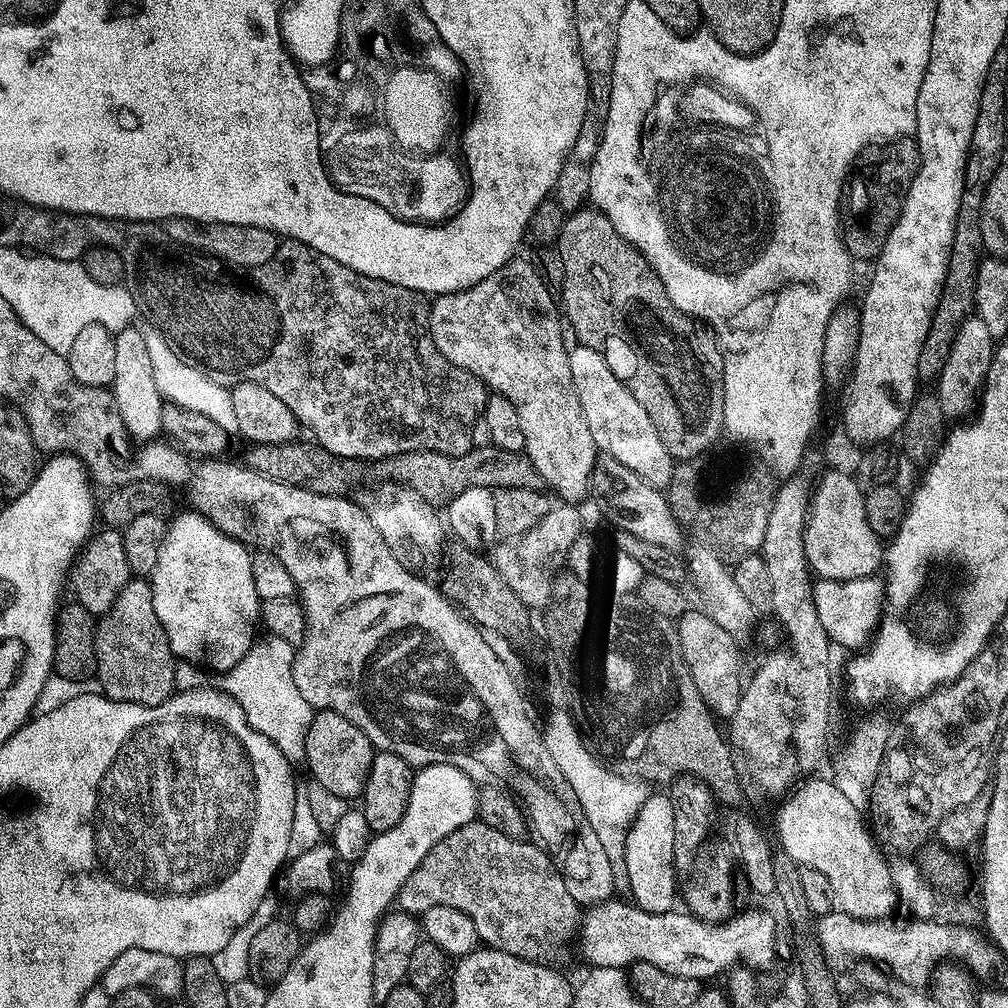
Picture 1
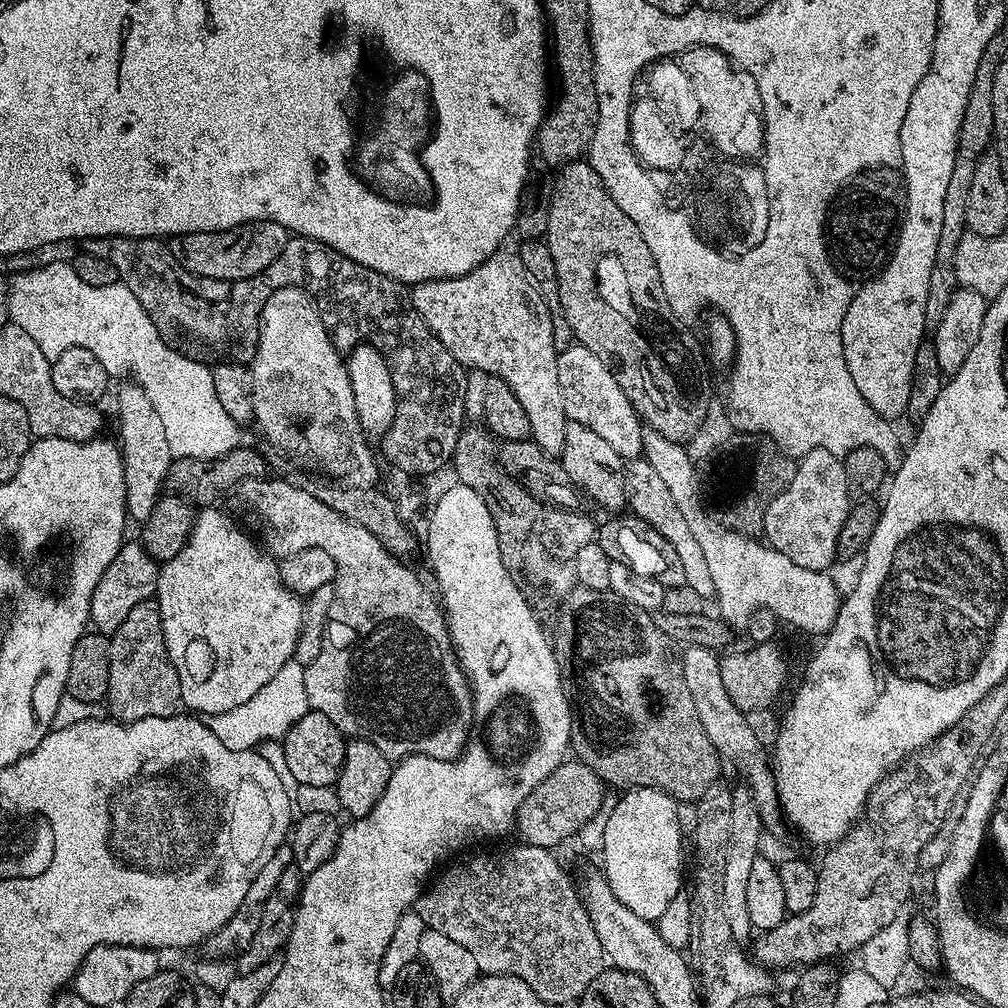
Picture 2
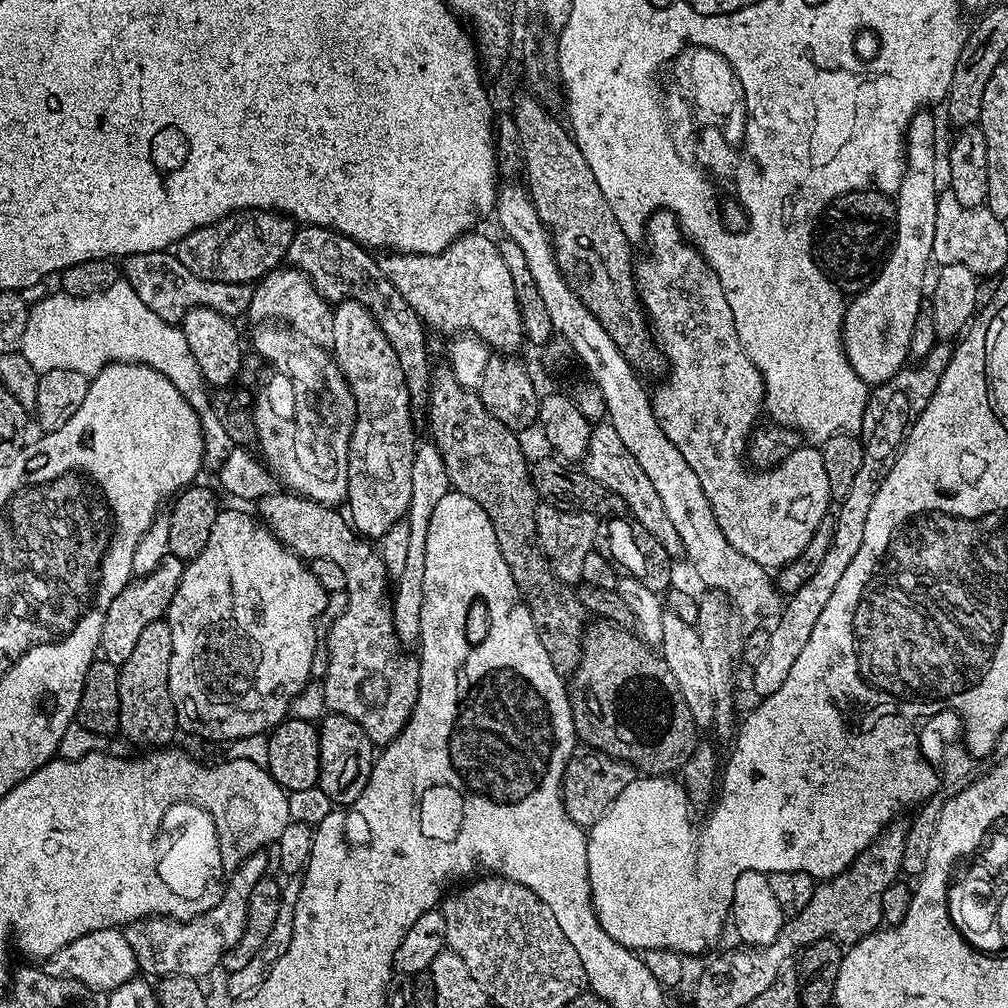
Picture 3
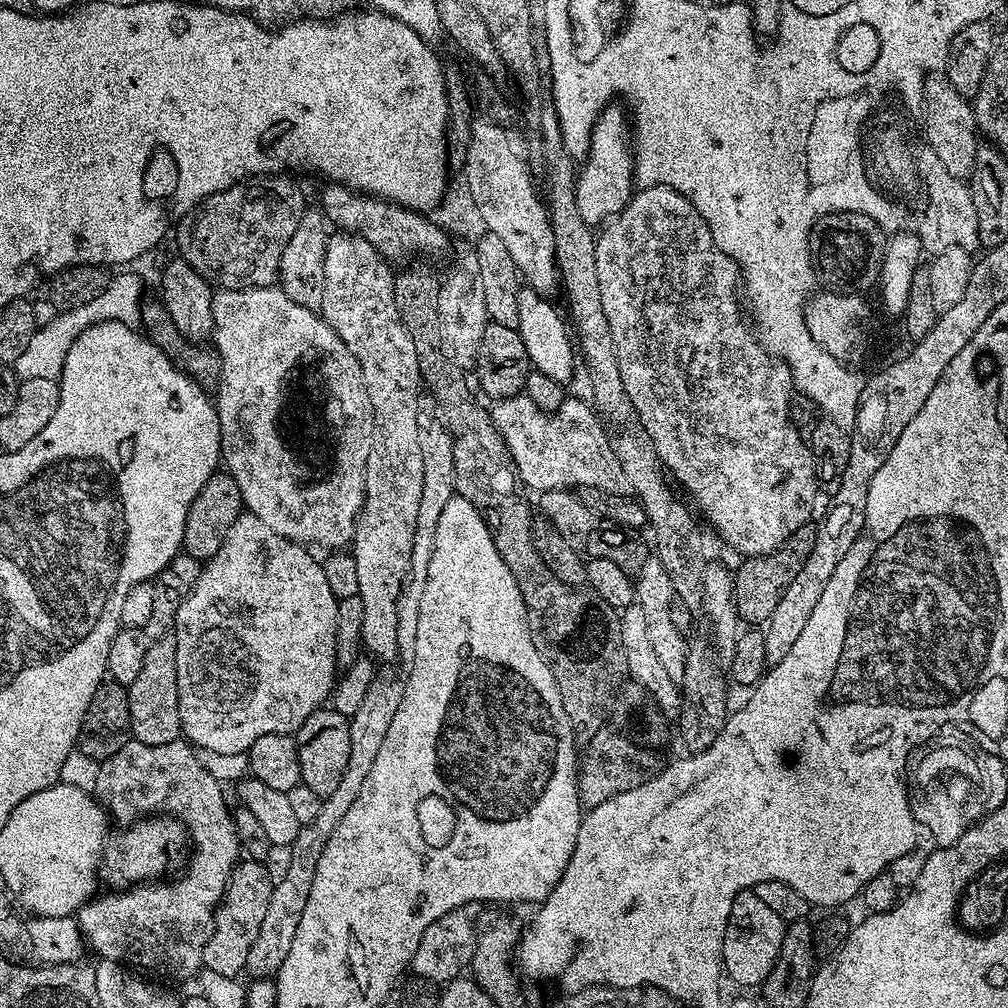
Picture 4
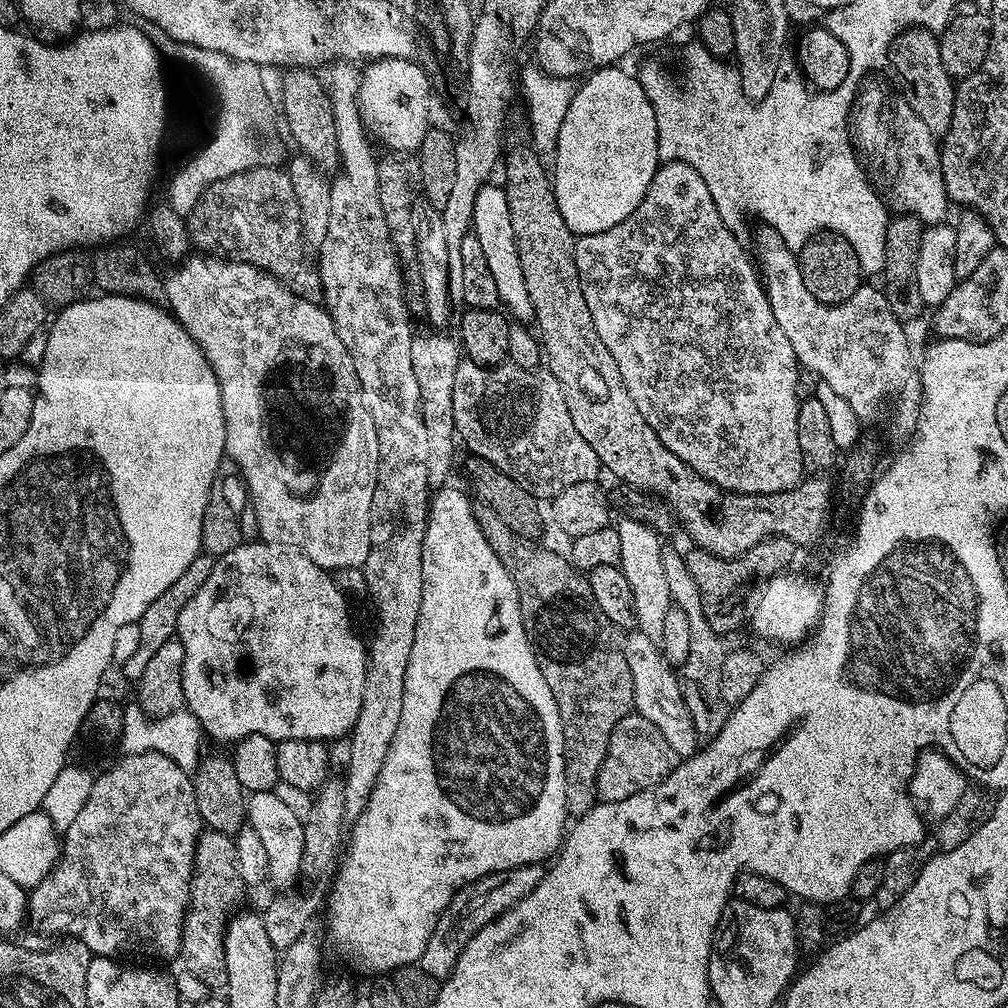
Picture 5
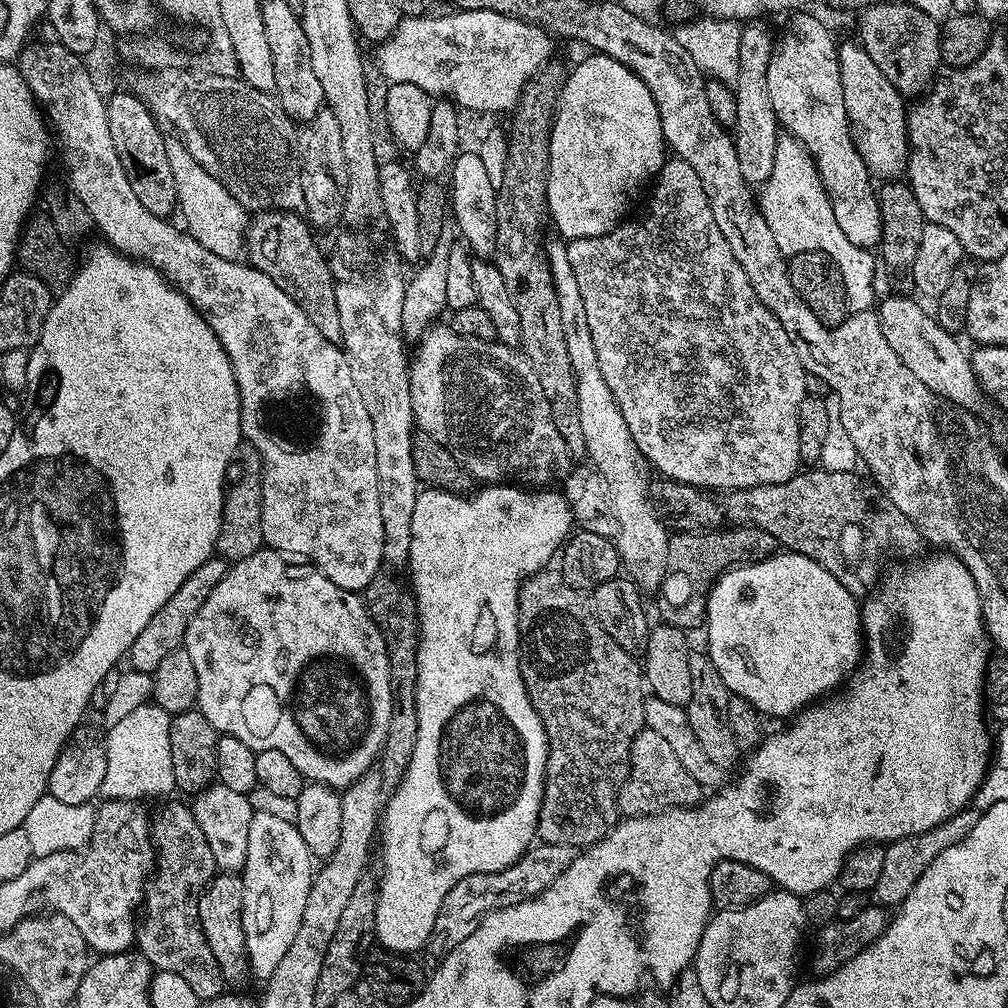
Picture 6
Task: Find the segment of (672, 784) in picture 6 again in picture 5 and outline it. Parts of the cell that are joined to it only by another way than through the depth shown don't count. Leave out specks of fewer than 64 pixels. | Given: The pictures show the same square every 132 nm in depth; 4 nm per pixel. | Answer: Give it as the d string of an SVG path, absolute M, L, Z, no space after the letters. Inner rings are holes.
M630 714L614 726L610 734L610 746L606 750L606 758L602 762L602 770L598 770L596 794L603 802L618 802L622 798L630 798L638 794L641 788L652 788L662 782L676 768L678 757L670 747L666 738L654 722L639 714Z

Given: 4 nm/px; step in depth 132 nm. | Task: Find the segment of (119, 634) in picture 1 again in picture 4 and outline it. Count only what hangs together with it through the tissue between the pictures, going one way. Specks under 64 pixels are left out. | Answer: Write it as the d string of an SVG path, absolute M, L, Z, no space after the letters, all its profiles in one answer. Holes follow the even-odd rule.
M165 634L158 637L146 650L142 658L142 668L138 670L138 678L134 678L134 682L127 685L132 727L131 739L150 746L162 746L166 742L181 739L177 682L176 637Z

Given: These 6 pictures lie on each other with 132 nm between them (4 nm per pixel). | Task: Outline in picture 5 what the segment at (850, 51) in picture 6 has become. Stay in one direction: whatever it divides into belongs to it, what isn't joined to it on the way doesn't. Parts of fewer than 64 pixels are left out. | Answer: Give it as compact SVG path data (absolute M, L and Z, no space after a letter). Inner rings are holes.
M900 108L900 180L896 180L896 204L904 204L904 214L916 208L916 216L931 226L947 221L950 201L942 174L938 138L918 118L912 108Z

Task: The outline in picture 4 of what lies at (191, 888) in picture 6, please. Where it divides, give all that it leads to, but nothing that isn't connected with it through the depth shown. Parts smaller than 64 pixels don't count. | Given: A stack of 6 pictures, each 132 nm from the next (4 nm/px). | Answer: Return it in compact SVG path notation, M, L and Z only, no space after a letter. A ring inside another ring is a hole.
M244 858L237 863L228 879L224 897L216 908L216 917L212 919L212 933L204 947L203 967L214 970L214 974L226 974L233 978L245 971L254 938L258 938L258 930L262 930L262 922L266 919L272 885L268 868L261 861Z

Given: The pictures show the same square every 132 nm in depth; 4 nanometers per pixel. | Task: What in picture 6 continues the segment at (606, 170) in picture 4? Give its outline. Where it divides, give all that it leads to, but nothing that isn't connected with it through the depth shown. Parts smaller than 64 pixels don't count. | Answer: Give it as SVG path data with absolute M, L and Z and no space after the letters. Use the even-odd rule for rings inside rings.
M592 54L589 60L584 60L573 72L567 73L564 81L564 89L560 91L560 102L556 106L556 116L552 120L552 133L550 134L550 162L548 163L548 215L551 223L556 223L556 228L565 241L577 240L578 238L594 238L612 231L629 215L628 207L640 196L640 191L649 187L650 181L656 177L666 159L666 145L660 115L656 109L654 98L650 90L642 83L631 68L622 66L614 58L603 54Z

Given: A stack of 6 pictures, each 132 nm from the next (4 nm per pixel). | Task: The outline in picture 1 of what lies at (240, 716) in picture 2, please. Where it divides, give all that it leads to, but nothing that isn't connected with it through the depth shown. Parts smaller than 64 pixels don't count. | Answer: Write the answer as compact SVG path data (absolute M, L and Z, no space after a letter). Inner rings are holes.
M273 635L267 639L257 639L242 662L223 673L228 679L228 687L224 691L234 697L253 731L260 732L274 746L278 746L289 762L300 762L304 758L304 735L312 721L314 709L306 702L306 698L302 698L298 686L294 686L294 645L282 642L282 638Z

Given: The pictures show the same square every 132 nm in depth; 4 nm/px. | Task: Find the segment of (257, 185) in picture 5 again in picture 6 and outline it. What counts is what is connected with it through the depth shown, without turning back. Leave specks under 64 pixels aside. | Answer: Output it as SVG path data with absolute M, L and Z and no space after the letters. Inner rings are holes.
M260 210L251 217L248 225L246 243L247 259L252 267L257 268L262 274L266 274L279 288L286 290L298 306L322 330L327 340L339 341L342 334L342 322L338 318L338 298L334 298L334 278L332 277L332 265L326 259L326 252L316 245L313 229L303 215L292 210Z

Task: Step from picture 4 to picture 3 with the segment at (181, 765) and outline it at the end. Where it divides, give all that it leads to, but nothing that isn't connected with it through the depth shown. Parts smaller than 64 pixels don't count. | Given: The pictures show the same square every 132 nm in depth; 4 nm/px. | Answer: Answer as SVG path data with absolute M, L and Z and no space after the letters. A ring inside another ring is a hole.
M267 851L250 854L236 871L227 877L222 898L206 914L192 920L169 920L163 916L150 916L147 920L135 920L123 929L130 950L134 950L137 969L145 977L194 976L205 978L224 962L224 955L236 945L246 930L246 918L250 906L250 894L254 886L269 875L270 861Z

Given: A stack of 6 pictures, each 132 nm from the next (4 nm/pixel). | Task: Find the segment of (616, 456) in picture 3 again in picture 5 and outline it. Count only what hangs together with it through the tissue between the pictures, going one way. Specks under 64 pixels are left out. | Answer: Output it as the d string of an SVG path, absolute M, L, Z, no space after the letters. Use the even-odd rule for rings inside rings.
M467 358L461 359L460 365L454 374L452 409L454 410L456 434L462 441L463 447L465 444L469 448L467 450L469 453L480 456L486 462L493 464L499 472L504 472L510 478L514 478L534 497L554 497L562 490L566 490L566 486L574 486L578 482L586 482L587 480L595 481L597 479L596 475L602 472L602 465L599 458L594 454L594 450L590 450L590 442L586 442L586 438L582 438L582 434L578 434L578 430L574 428L574 422L570 418L570 410L566 410L566 398L562 394L562 386L552 377L552 373L547 370L519 368L519 366L511 362L505 362L495 366L485 366L483 364L475 364L474 361Z

